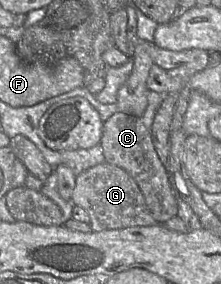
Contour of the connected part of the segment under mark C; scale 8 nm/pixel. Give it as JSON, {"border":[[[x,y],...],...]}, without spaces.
{"border":[[[123,112],[114,113],[103,124],[100,145],[105,162],[124,169],[136,181],[148,210],[158,223],[164,224],[178,214],[178,203],[169,183],[168,173],[153,144],[152,127],[147,127],[141,117]]]}

